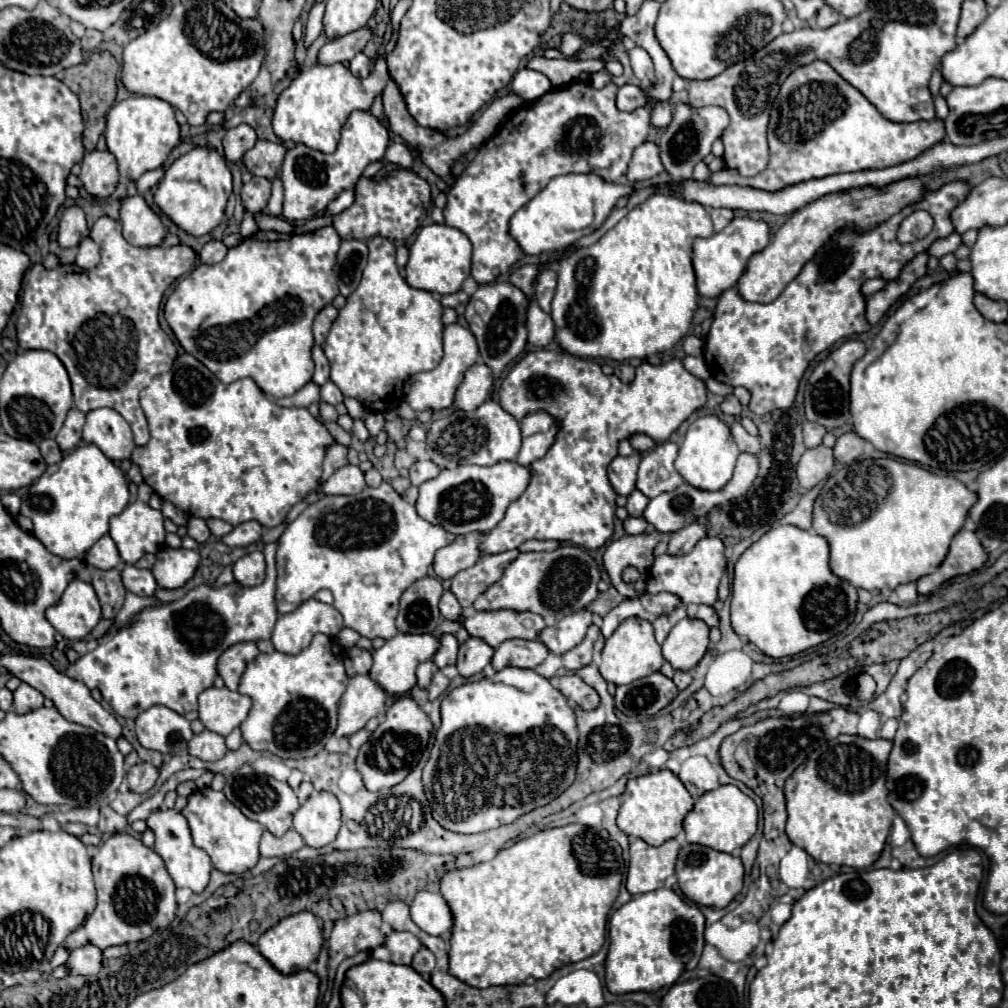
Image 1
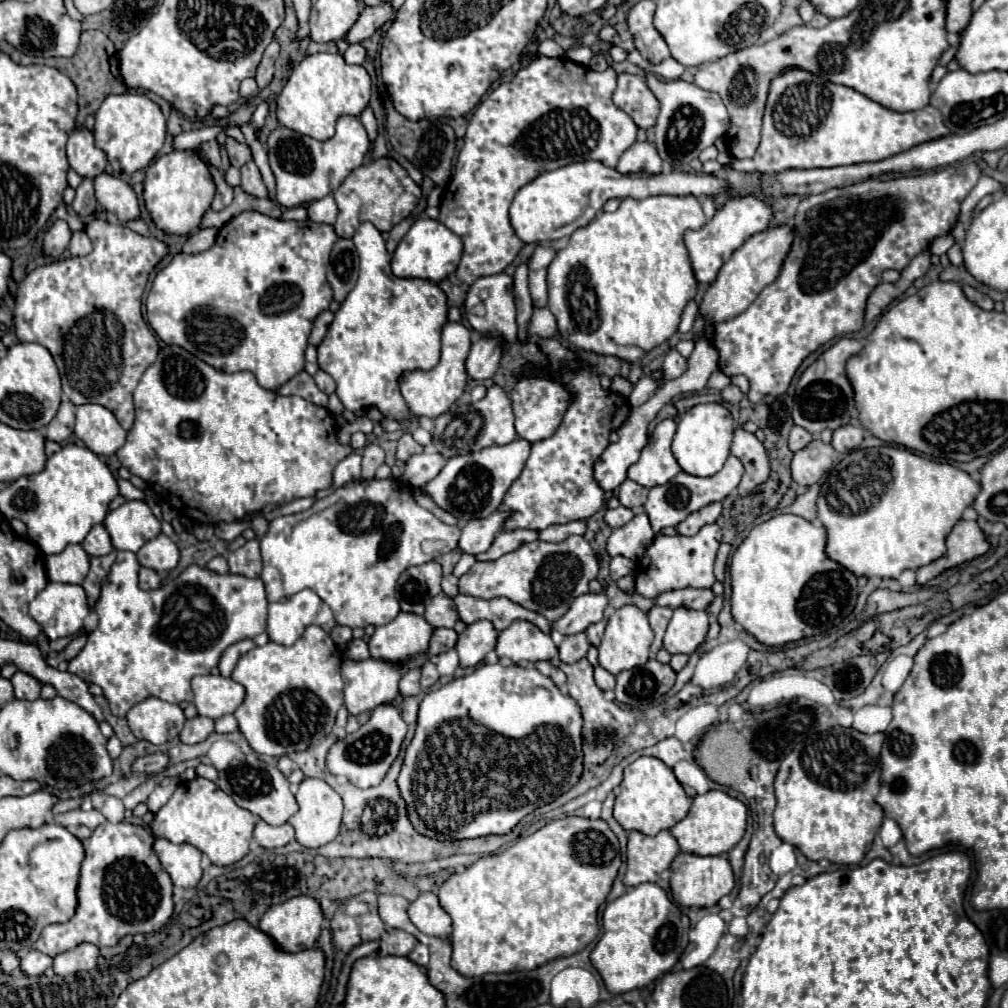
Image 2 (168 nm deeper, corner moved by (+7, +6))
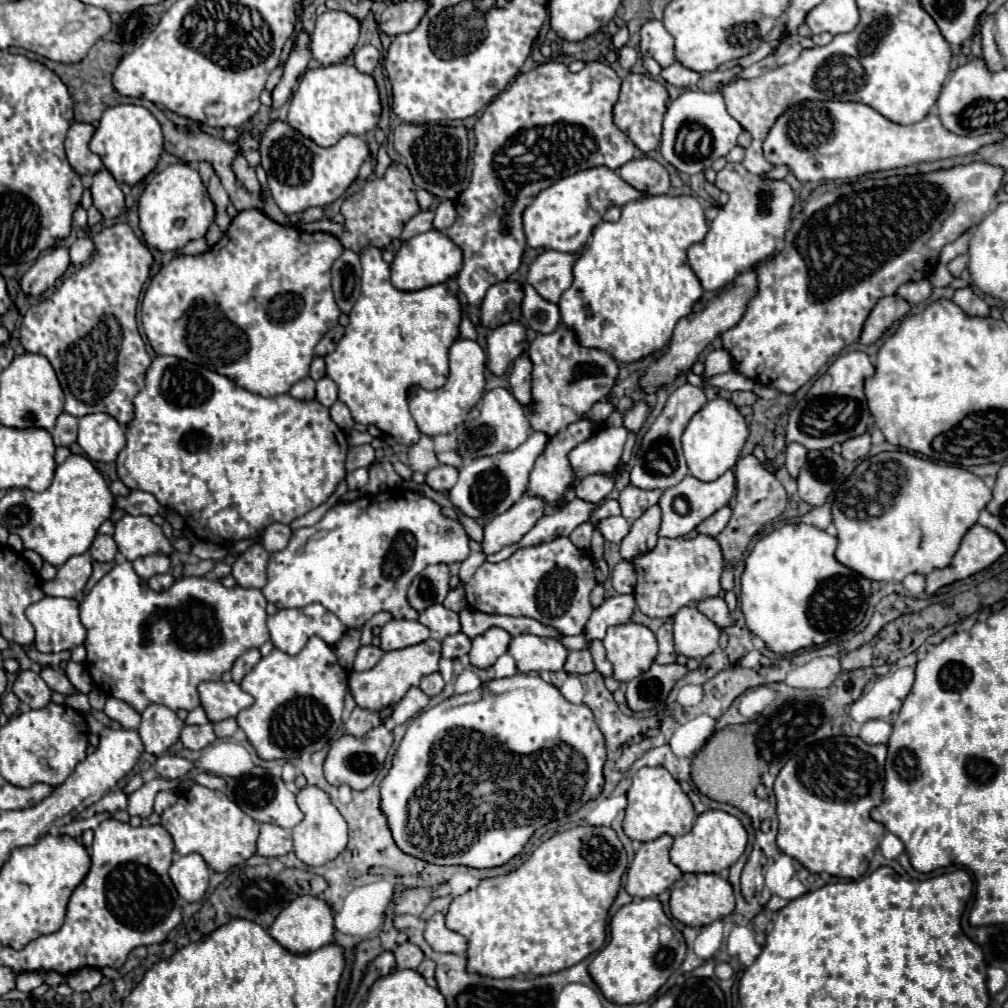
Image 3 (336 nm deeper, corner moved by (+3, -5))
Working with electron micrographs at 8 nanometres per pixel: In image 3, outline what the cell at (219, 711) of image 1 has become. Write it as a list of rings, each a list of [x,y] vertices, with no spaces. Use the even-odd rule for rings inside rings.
[[[235,681],[201,683],[199,695],[209,721],[223,721],[223,719],[235,717],[241,709],[253,705],[253,697],[245,693]]]

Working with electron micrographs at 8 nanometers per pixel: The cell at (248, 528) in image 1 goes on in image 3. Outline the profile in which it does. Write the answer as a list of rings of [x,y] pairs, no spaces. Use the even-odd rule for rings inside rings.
[[[271,523],[263,537],[261,537],[261,543],[263,547],[269,551],[269,553],[275,553],[275,551],[281,551],[287,547],[289,539],[293,535],[293,529],[289,525],[283,525],[283,523]]]

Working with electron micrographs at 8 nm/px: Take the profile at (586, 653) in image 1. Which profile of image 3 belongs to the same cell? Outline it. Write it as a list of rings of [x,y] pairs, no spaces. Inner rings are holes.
[[[589,649],[571,651],[567,657],[567,663],[565,663],[565,671],[567,673],[591,673],[591,671],[595,671]]]

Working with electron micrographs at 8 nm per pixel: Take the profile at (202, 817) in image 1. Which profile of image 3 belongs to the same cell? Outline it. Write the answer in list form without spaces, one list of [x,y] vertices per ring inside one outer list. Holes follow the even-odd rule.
[[[197,783],[179,795],[175,805],[161,813],[161,825],[171,833],[177,855],[199,853],[205,863],[219,873],[241,865],[255,855],[255,841],[259,837],[259,823],[229,801],[223,791],[213,791]]]

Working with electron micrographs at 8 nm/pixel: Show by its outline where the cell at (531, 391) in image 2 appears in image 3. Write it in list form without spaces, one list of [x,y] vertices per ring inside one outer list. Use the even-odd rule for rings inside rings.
[[[559,325],[553,333],[541,335],[527,347],[533,363],[533,413],[529,417],[535,431],[545,431],[549,437],[563,431],[567,425],[579,421],[597,401],[605,399],[619,375],[617,361],[601,349],[581,347],[573,329]]]

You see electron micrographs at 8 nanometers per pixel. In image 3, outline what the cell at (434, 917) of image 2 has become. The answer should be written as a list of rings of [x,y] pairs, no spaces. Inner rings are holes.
[[[435,913],[427,921],[425,941],[431,945],[433,951],[439,951],[439,953],[461,955],[467,951],[467,939],[445,927],[445,915],[443,913]]]

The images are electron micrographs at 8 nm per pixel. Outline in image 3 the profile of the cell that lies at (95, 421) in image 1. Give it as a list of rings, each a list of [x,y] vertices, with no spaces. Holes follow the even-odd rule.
[[[93,413],[79,419],[77,443],[93,461],[115,461],[125,447],[125,429],[109,413]]]

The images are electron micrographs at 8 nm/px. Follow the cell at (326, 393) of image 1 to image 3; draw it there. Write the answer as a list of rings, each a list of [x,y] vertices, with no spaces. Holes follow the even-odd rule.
[[[321,377],[321,379],[317,381],[315,399],[317,399],[321,405],[331,407],[331,405],[337,401],[337,385],[335,385],[329,377]]]

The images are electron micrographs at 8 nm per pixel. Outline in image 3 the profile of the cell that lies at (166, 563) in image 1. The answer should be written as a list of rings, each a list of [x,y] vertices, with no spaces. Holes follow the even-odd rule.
[[[145,555],[141,559],[135,559],[133,567],[135,567],[137,575],[141,575],[141,579],[147,581],[153,575],[169,573],[171,571],[171,561],[169,561],[167,555]]]

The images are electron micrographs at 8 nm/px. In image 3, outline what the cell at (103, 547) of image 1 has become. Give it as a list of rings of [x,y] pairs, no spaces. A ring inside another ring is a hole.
[[[97,535],[91,545],[91,555],[95,561],[113,561],[117,553],[117,543],[109,535]]]

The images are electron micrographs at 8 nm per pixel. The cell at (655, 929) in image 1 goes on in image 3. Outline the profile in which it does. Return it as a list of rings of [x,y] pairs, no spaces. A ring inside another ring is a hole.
[[[639,899],[621,907],[611,919],[611,941],[609,945],[589,963],[589,975],[601,989],[603,997],[611,1003],[643,1003],[649,1001],[659,987],[677,971],[685,959],[685,939],[673,927],[671,919],[663,913],[659,899]],[[669,925],[671,939],[661,941],[659,927]]]

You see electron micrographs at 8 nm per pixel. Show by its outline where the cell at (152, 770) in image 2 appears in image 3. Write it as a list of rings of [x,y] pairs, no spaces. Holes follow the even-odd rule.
[[[163,755],[157,759],[153,769],[165,779],[177,779],[177,777],[183,777],[183,775],[195,771],[195,761],[189,761],[179,755]]]

